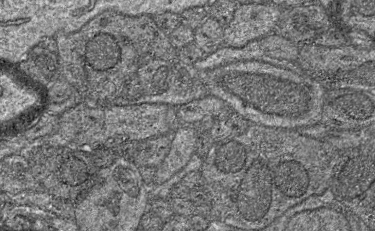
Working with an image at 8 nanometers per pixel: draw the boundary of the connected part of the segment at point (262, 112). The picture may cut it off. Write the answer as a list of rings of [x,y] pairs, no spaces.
[[[246,60],[199,71],[196,76],[206,86],[208,95],[223,100],[250,124],[296,130],[321,121],[326,89],[305,74],[258,60]]]

